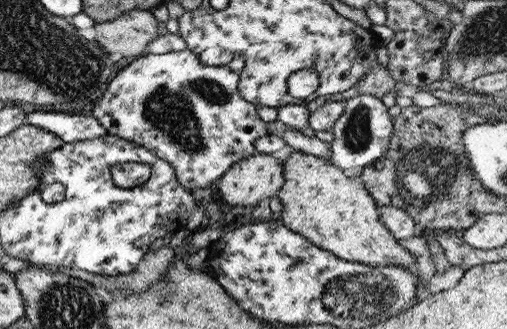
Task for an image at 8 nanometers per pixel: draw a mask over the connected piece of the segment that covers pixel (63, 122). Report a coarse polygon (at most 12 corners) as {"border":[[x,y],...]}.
{"border":[[38,108],[28,124],[63,143],[108,135],[93,116]]}

